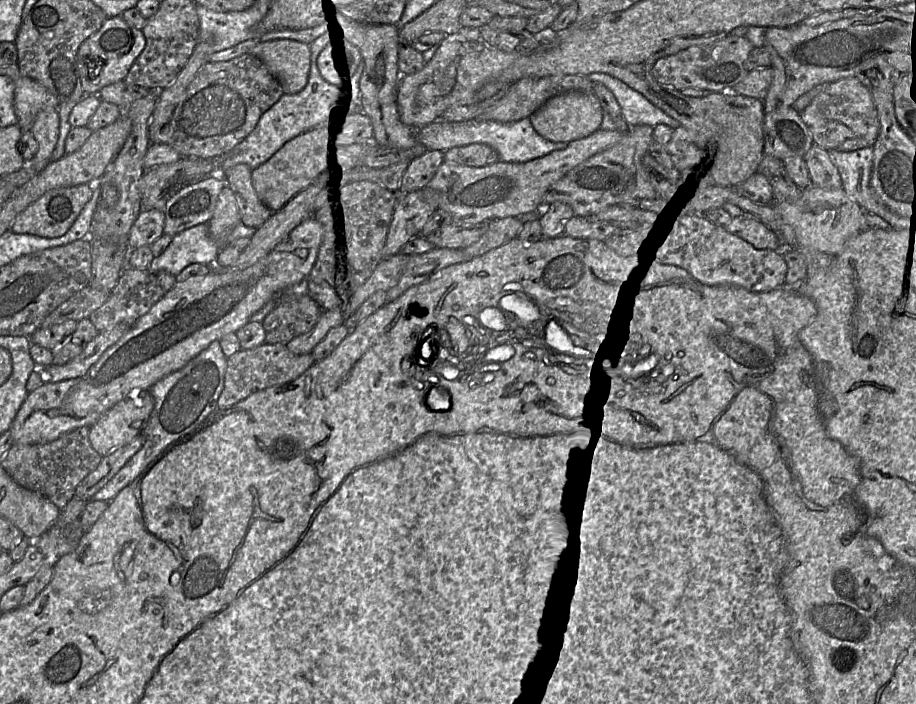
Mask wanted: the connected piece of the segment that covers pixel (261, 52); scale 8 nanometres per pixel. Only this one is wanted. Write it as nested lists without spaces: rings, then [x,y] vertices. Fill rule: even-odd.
[[[291,39],[258,42],[248,54],[259,58],[278,80],[284,94],[297,94],[307,83],[310,47]]]

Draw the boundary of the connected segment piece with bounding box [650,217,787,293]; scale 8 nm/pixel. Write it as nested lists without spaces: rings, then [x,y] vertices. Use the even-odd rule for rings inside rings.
[[[705,217],[661,237],[650,259],[658,266],[675,266],[709,286],[735,286],[755,293],[769,292],[785,285],[787,264],[782,251],[756,249]]]

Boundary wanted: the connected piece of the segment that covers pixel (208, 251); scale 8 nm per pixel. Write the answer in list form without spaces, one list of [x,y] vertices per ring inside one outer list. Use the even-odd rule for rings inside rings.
[[[201,223],[174,235],[165,251],[153,258],[148,271],[154,274],[165,271],[177,276],[185,267],[193,263],[207,265],[211,271],[211,268],[216,268],[218,252],[219,246],[210,236],[208,223]]]

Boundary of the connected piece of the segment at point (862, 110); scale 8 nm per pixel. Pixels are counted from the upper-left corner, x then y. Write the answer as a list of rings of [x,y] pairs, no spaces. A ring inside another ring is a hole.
[[[854,76],[815,87],[815,95],[809,105],[800,113],[812,137],[812,145],[833,149],[834,143],[846,136],[861,136],[865,144],[873,145],[877,137],[877,120],[868,88]]]

